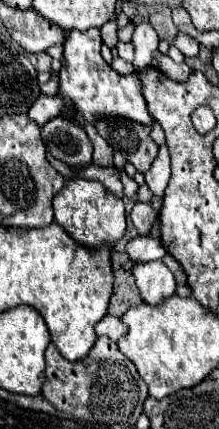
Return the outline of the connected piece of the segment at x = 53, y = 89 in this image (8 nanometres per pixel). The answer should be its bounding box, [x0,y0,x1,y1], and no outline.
[40,72,60,96]

